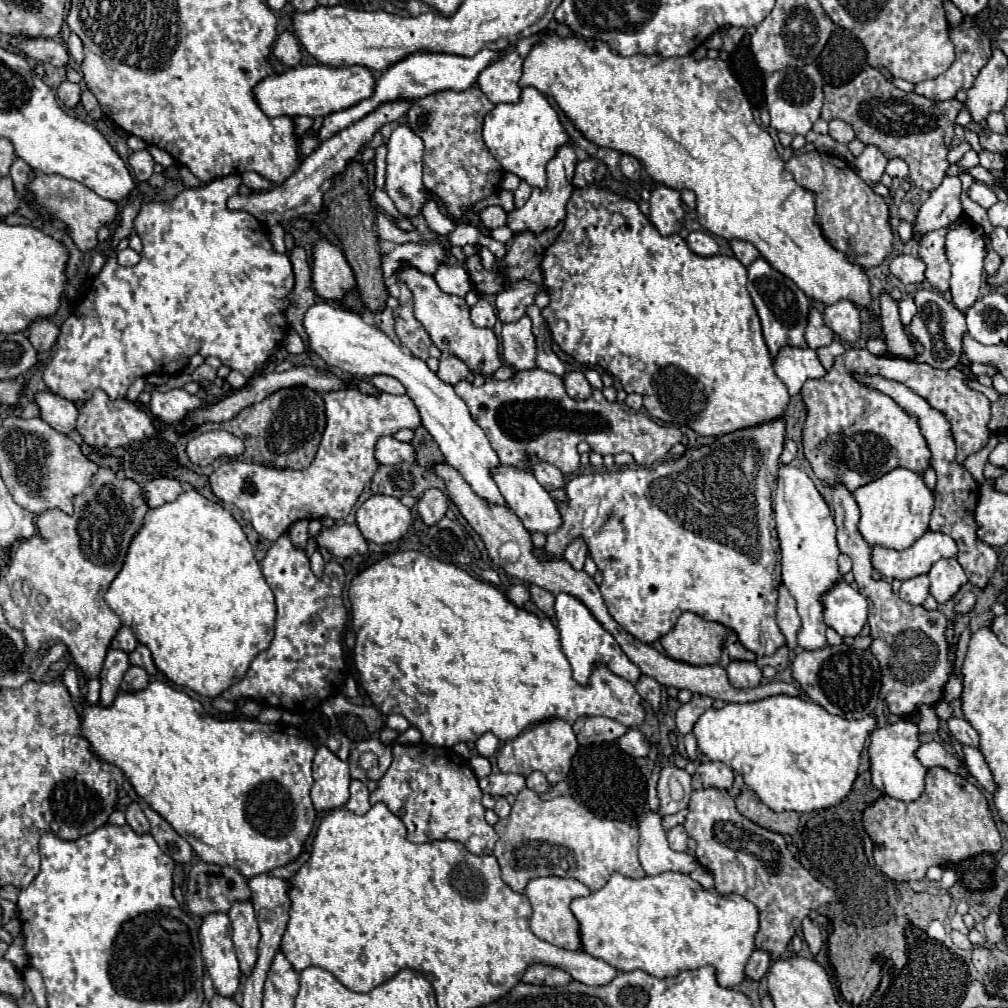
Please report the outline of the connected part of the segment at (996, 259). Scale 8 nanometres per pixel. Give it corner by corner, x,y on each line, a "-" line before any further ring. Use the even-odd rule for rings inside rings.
983,237
983,241
985,241
985,251
987,251
987,255
985,255
985,271
987,273
995,273
997,271
997,267
999,267
999,263
1001,263
1001,257
995,253
995,249
989,245
989,239
987,237

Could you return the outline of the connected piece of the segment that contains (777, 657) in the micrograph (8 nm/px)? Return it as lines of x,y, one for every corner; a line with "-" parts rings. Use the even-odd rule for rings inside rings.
783,645
783,647
779,647
771,657
757,657
755,663
757,663
759,667
771,665
771,667
775,667
777,671
783,671
783,669
789,665
789,649

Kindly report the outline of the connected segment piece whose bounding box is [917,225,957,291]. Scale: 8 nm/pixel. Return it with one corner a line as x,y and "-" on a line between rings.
947,225
943,229
917,235
919,259
927,265
925,279
939,291
949,289
949,279
951,279
949,267
951,265
949,265
947,253
945,253
945,237
947,237
947,231
953,231
955,227
957,225
951,225
951,227

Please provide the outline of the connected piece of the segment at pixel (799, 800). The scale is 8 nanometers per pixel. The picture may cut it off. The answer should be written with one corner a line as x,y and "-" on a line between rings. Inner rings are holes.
773,695
753,703
707,709
697,719
693,735
709,761
729,765
769,809
809,813
833,807
851,791
865,741
875,727
875,715
847,721
829,715
809,699

